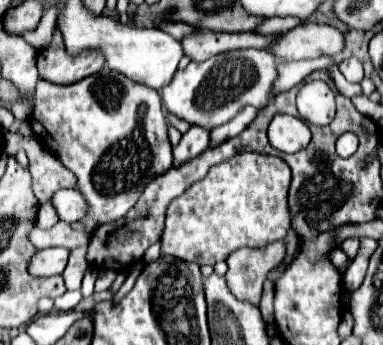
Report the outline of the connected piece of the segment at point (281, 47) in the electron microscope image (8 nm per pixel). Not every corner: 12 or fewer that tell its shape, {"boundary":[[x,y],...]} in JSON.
{"boundary":[[303,24],[281,34],[285,60],[335,56],[345,36],[335,26]]}

